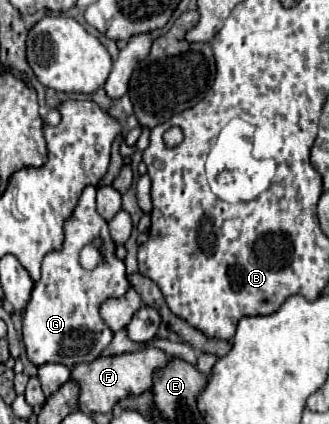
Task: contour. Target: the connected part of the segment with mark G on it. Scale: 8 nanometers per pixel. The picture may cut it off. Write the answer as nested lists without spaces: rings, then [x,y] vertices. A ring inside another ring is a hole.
[[[92,186],[84,188],[72,218],[66,220],[64,230],[66,230],[64,246],[58,252],[46,254],[46,258],[42,262],[42,278],[36,282],[36,286],[32,290],[32,298],[30,298],[24,314],[22,314],[22,338],[24,338],[26,354],[28,354],[28,360],[36,366],[42,366],[46,362],[60,362],[68,368],[74,368],[80,362],[90,362],[90,360],[98,358],[102,354],[102,350],[112,340],[112,330],[100,318],[100,312],[98,312],[100,304],[110,296],[122,296],[130,288],[130,284],[126,280],[124,262],[114,256],[116,244],[112,242],[112,238],[108,234],[108,224],[96,212],[96,188],[92,188]],[[94,238],[102,238],[102,248],[100,248],[102,260],[94,270],[84,270],[82,264],[80,264],[80,250],[86,244],[92,244]]]

